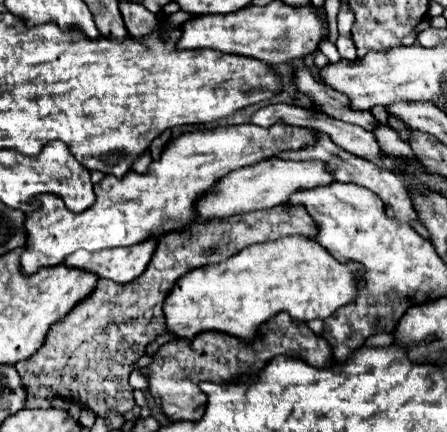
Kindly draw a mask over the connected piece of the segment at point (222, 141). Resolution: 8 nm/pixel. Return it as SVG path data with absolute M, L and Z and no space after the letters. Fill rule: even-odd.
M238 124L244 128L212 128L186 132L170 140L162 152L162 158L150 164L146 174L126 172L122 178L104 176L96 186L96 202L92 208L72 214L66 212L62 200L52 194L40 194L40 208L26 214L26 250L20 256L20 270L24 274L34 274L42 266L58 266L64 256L78 248L88 252L130 246L146 240L152 232L160 228L172 230L184 226L192 218L192 204L200 198L216 180L242 166L256 164L274 156L280 150L296 150L312 144L314 132L308 128L274 124L270 128L260 128L256 124Z

